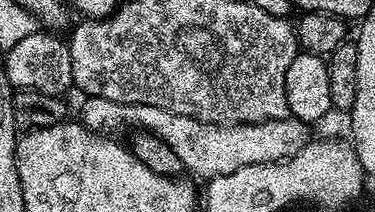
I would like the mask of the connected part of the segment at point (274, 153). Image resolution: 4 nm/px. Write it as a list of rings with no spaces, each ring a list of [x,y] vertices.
[[[89,95],[85,100],[85,104],[80,108],[80,116],[78,116],[79,123],[83,124],[85,128],[90,129],[90,131],[97,134],[116,134],[112,132],[124,132],[127,128],[132,128],[131,130],[143,130],[145,132],[149,132],[150,134],[154,134],[160,138],[162,142],[166,142],[166,146],[170,146],[170,150],[174,150],[174,154],[178,154],[178,158],[184,164],[185,169],[187,169],[189,173],[192,171],[194,175],[204,176],[203,178],[221,176],[222,174],[234,174],[234,170],[238,170],[242,166],[273,164],[279,160],[288,160],[294,154],[298,154],[298,150],[302,150],[310,143],[310,135],[308,136],[308,132],[310,132],[309,125],[304,124],[300,120],[294,120],[291,118],[286,120],[267,120],[261,124],[205,124],[203,120],[195,120],[189,116],[179,116],[170,110],[162,110],[158,106],[146,106],[145,104],[119,104],[118,102],[110,102],[106,98],[94,98],[91,95]]]

